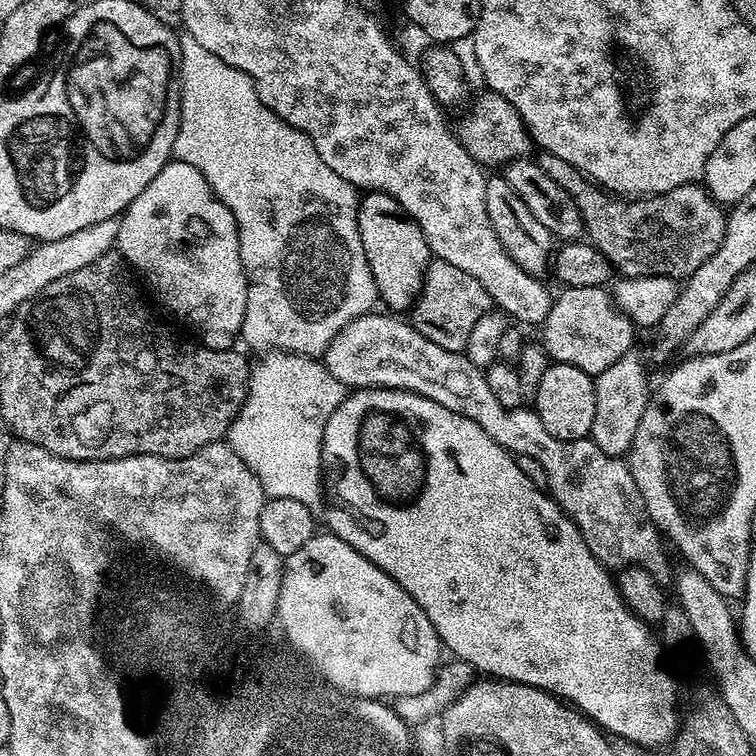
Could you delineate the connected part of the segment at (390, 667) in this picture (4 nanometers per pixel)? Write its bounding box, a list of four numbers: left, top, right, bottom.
[281,535,441,698]

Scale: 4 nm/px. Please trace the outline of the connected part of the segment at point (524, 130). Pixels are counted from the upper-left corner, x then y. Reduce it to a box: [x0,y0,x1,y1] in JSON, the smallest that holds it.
[458,90,534,170]

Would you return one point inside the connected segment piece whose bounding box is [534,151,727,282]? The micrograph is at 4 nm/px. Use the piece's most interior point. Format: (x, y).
(672, 234)

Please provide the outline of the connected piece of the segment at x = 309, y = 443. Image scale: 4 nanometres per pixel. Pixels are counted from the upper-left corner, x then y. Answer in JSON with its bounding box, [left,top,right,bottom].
[226,351,346,510]

